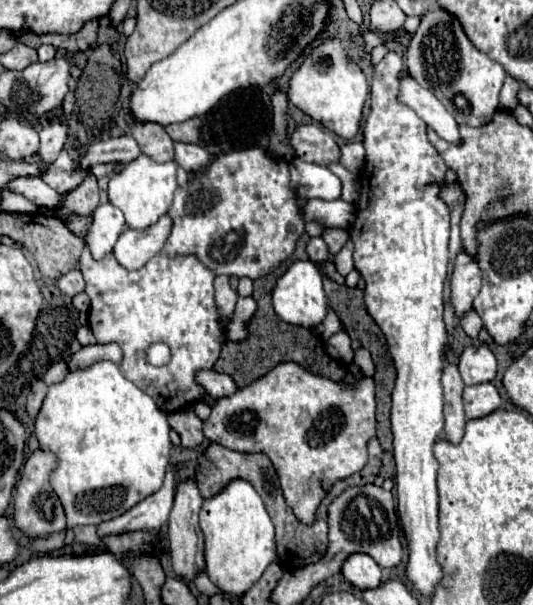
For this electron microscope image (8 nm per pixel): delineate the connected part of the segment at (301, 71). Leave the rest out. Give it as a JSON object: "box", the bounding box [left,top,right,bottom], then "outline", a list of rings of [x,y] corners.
{"box":[288,37,368,139],"outline":[[[328,37],[322,45],[306,55],[304,63],[292,73],[288,81],[288,99],[300,111],[334,131],[342,139],[354,139],[362,119],[362,107],[368,97],[368,81],[362,69],[348,57],[338,37]]]}

